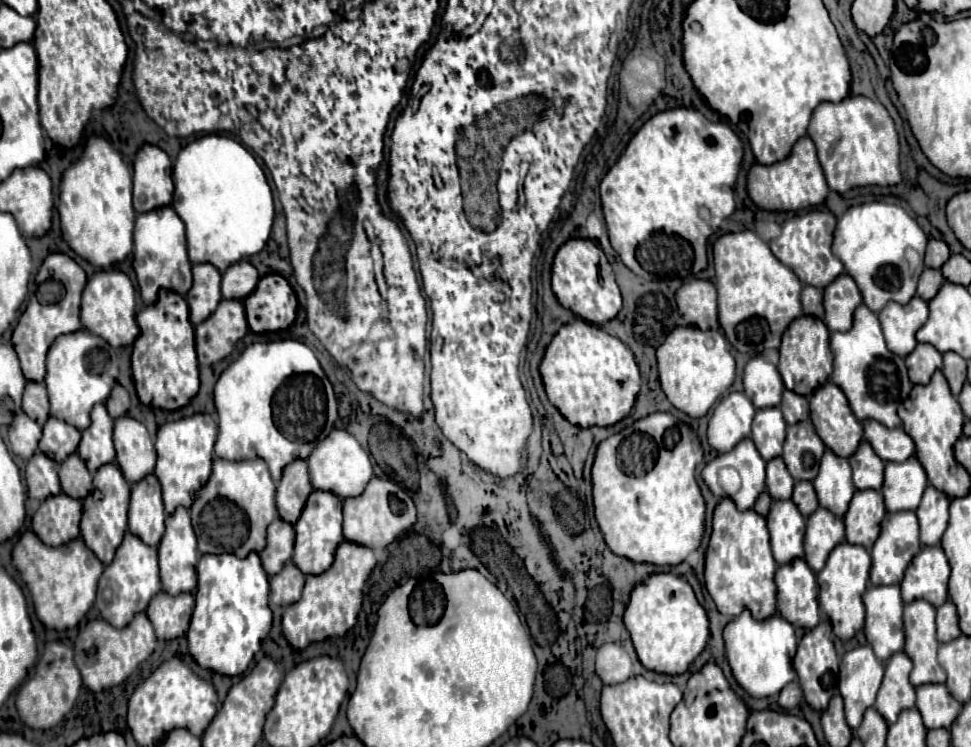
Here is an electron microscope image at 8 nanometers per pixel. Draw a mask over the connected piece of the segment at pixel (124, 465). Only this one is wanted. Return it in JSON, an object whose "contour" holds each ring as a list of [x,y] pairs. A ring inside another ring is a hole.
{"contour":[[[127,415],[115,421],[113,443],[117,465],[129,483],[137,483],[155,469],[155,447],[143,423]]]}

